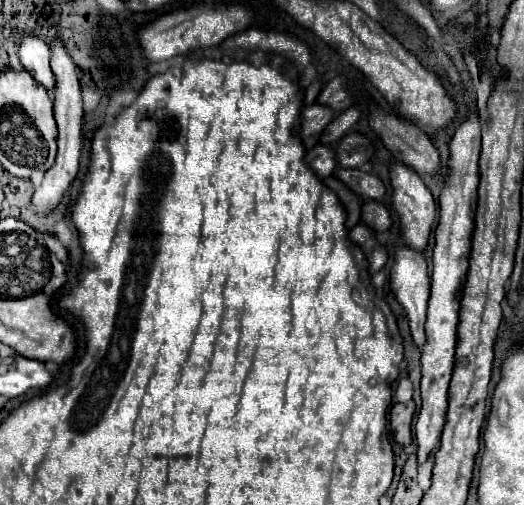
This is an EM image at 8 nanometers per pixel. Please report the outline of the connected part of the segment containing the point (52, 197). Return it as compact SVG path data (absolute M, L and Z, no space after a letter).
M60 34L52 36L50 42L50 66L52 66L52 74L54 74L54 118L58 124L58 154L56 154L56 162L54 166L46 172L44 182L40 188L36 188L32 204L38 210L38 214L46 214L50 212L62 198L62 194L68 190L70 182L74 180L78 166L80 166L80 150L82 150L82 94L80 94L80 80L76 76L76 66L66 50L66 44L62 40Z

